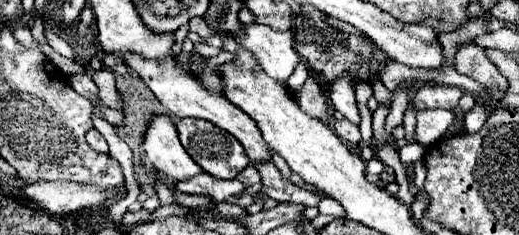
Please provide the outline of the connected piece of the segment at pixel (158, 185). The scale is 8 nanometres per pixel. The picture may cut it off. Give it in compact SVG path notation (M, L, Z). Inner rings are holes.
M157 180L157 182L155 182L155 190L157 190L159 200L161 200L161 204L163 204L163 206L177 204L177 200L175 200L175 196L173 196L173 190L169 190L161 180Z

